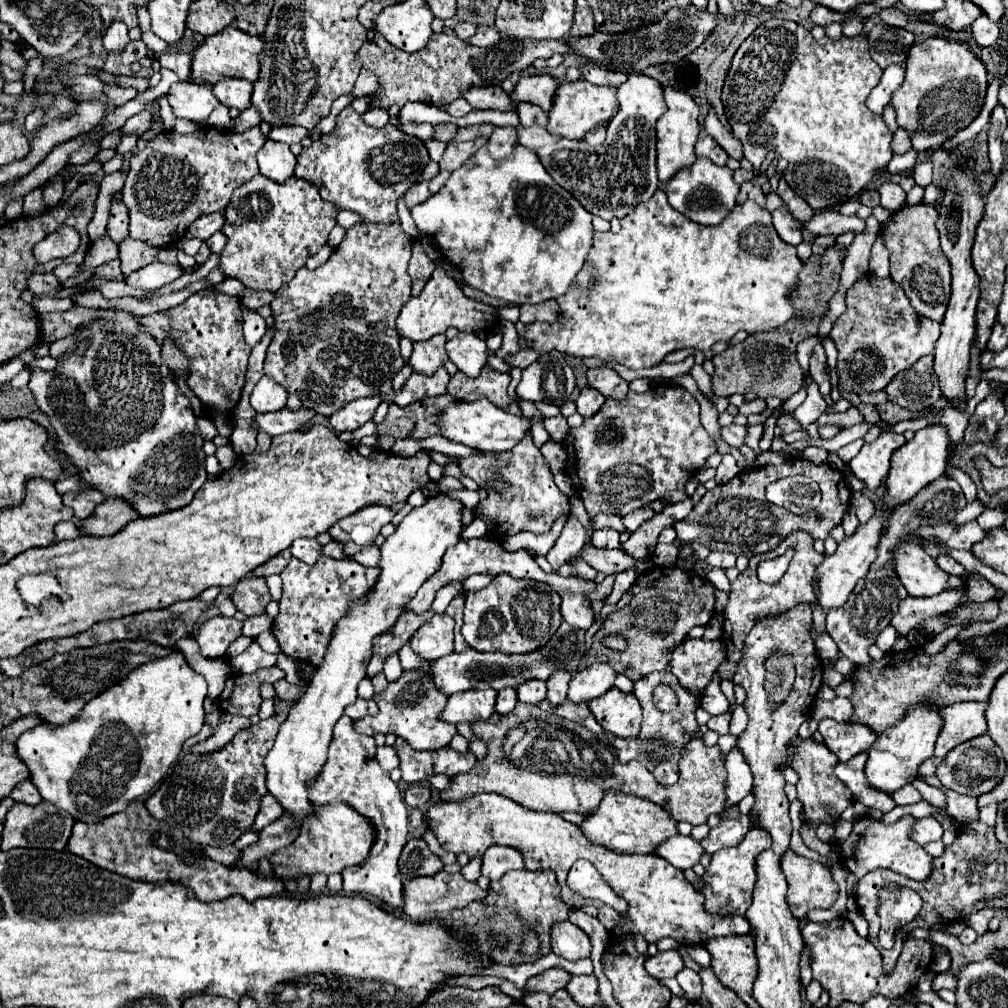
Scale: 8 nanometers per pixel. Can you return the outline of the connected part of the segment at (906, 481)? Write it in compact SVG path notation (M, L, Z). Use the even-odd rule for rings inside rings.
M942 426L922 428L922 430L918 430L914 434L914 438L910 442L906 442L904 446L900 446L900 450L896 450L896 454L892 454L890 472L888 472L886 488L884 488L884 496L882 496L884 506L892 510L892 508L908 502L924 486L928 486L932 480L936 480L938 476L942 476L946 472L948 446L950 446L950 438L948 438L948 434L946 434L946 430Z

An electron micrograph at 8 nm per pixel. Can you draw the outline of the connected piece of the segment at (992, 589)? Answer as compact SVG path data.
M976 576L976 578L972 578L968 584L968 596L970 596L970 600L968 602L984 602L984 600L990 600L990 598L994 598L996 596L996 586L992 586L984 576Z

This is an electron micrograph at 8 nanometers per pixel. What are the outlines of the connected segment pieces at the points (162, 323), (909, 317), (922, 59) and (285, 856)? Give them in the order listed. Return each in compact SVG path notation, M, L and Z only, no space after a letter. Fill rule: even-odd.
M200 290L174 308L148 316L136 316L136 322L138 328L146 334L152 334L160 346L164 338L172 338L174 344L186 354L190 362L186 384L202 400L202 404L208 406L210 414L234 410L244 388L244 374L250 356L250 348L246 346L242 334L244 316L240 298L212 290Z
M866 274L846 292L846 310L834 322L830 338L838 350L836 374L840 394L860 396L884 390L900 370L908 370L918 358L932 354L940 338L940 324L920 316L896 282Z
M926 38L908 52L906 78L892 94L892 104L898 112L898 124L912 134L912 146L918 152L938 150L980 114L986 88L986 66L964 44L946 38Z
M344 802L316 806L316 814L304 820L304 826L306 828L290 846L280 848L270 856L270 862L280 880L312 876L316 872L330 876L340 874L346 866L358 866L368 856L368 850L372 848L372 838L376 836L376 832L372 832L368 818L364 818L360 812L352 810L352 806Z

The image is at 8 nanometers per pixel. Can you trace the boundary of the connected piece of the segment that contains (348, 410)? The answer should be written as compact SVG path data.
M372 396L372 398L358 398L354 402L348 402L348 406L340 408L338 412L334 412L330 416L330 426L336 432L346 432L346 430L356 430L362 424L366 424L368 420L372 420L378 404L380 404L380 396Z

